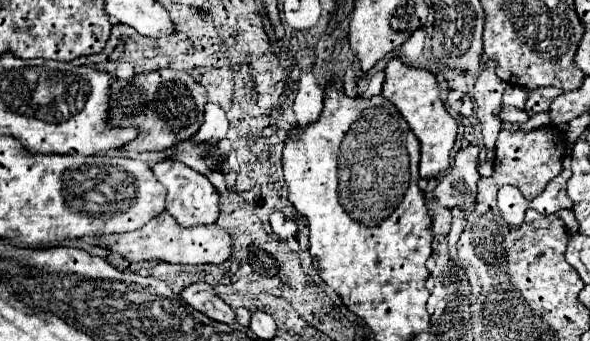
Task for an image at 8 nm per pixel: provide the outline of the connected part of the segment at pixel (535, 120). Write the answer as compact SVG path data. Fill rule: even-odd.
M545 111L545 113L537 113L537 115L531 115L527 123L503 123L501 127L503 127L505 131L509 131L509 129L531 131L531 129L535 129L535 127L539 127L539 125L551 125L551 119L549 119L549 111Z

